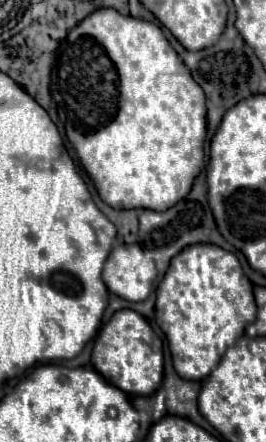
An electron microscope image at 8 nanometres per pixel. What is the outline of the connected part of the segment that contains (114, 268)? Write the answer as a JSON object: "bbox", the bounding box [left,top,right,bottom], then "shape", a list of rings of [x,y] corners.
{"bbox":[102,245,156,301],"shape":[[[116,245],[104,265],[102,279],[118,297],[144,301],[156,279],[156,265],[140,251],[140,245]]]}

